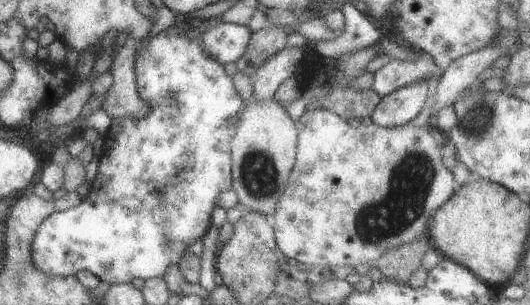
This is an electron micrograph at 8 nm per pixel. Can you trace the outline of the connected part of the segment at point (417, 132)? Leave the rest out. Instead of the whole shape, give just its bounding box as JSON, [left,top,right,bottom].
[271,109,456,267]

